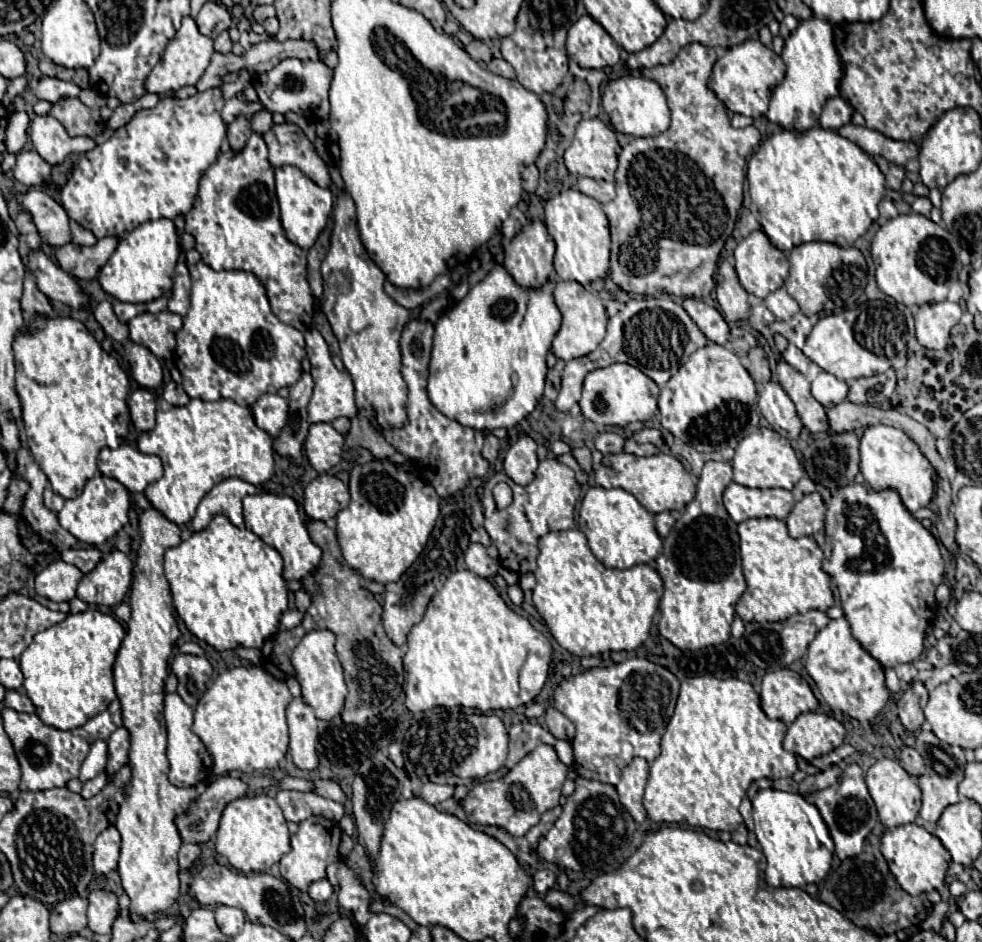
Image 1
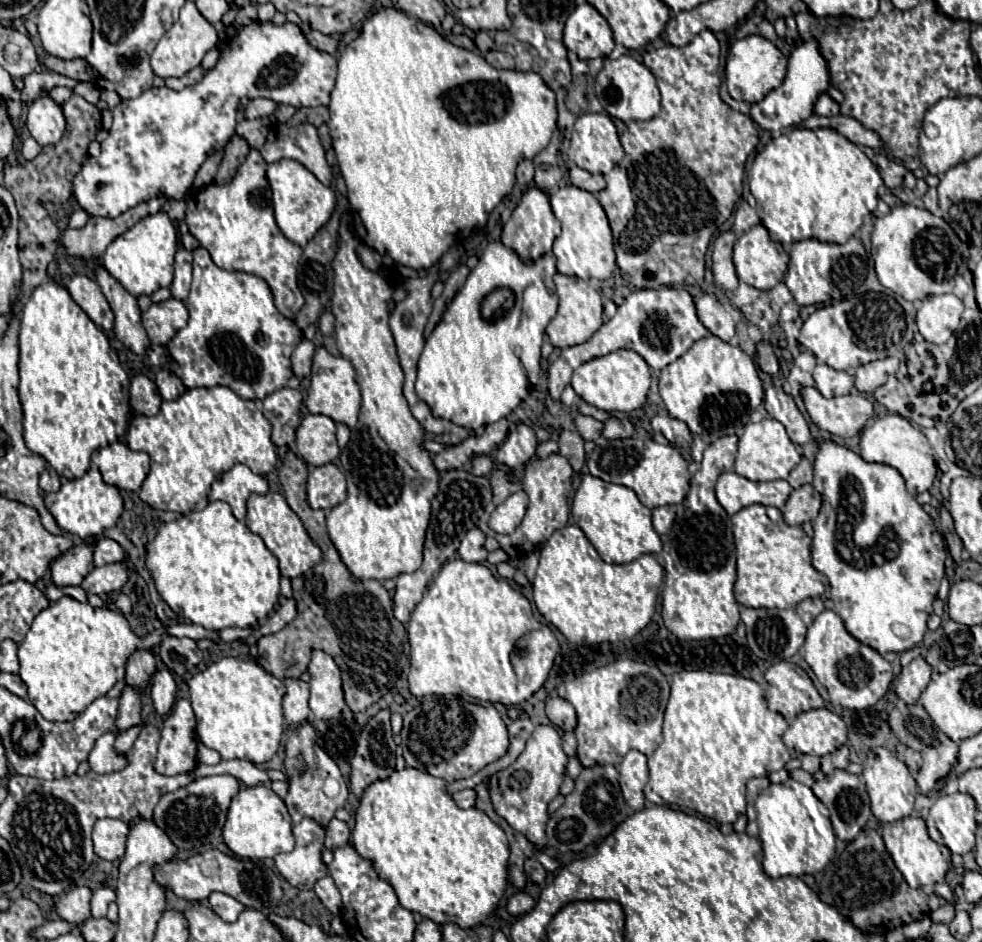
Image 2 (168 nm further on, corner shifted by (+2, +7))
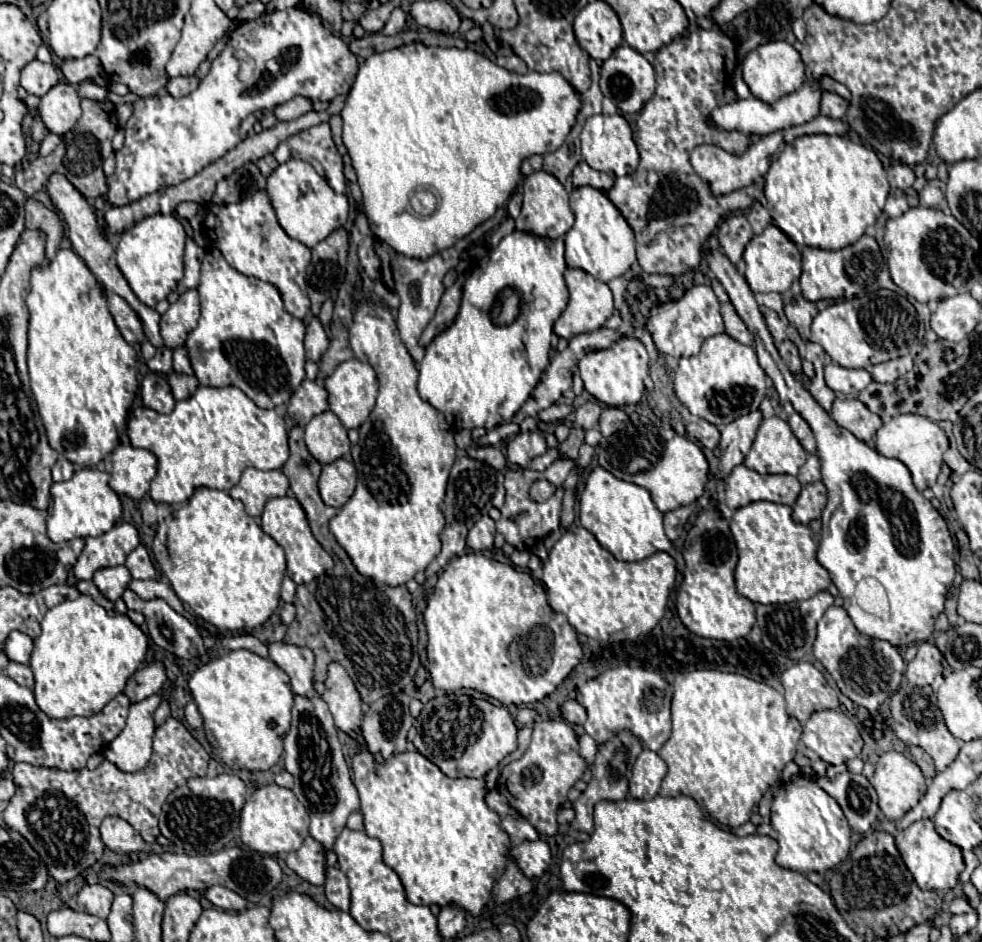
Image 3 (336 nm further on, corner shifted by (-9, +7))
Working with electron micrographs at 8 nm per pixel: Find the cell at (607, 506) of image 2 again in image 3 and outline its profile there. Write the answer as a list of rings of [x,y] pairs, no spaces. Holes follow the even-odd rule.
[[[596,467],[590,473],[586,489],[580,495],[580,523],[618,561],[640,561],[656,551],[672,549],[672,543],[662,529],[662,513],[652,503],[650,493],[644,487],[616,479],[602,467]]]

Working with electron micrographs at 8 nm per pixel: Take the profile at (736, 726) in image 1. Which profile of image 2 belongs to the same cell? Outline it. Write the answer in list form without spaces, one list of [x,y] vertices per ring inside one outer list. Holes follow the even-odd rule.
[[[703,669],[683,670],[673,675],[671,697],[665,709],[663,743],[649,757],[649,783],[645,797],[655,805],[671,805],[679,809],[697,811],[717,823],[735,823],[745,813],[745,785],[753,777],[765,777],[771,771],[783,769],[791,757],[781,741],[787,729],[785,719],[779,713],[767,709],[765,691],[753,679],[709,673]]]

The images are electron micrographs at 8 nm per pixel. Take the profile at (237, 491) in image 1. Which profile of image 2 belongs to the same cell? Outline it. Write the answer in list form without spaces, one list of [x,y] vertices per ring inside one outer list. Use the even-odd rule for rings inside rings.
[[[235,465],[231,471],[223,473],[211,487],[209,501],[227,501],[233,509],[233,515],[243,523],[245,521],[245,505],[251,493],[267,493],[269,483],[263,475],[253,473],[247,465]]]

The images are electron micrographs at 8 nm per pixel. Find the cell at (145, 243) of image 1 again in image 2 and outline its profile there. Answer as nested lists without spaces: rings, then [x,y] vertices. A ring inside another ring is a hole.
[[[159,211],[155,215],[147,215],[139,223],[135,223],[129,231],[119,235],[103,255],[103,267],[135,297],[151,295],[161,287],[169,287],[173,281],[173,257],[177,251],[177,231],[167,217],[167,213]]]

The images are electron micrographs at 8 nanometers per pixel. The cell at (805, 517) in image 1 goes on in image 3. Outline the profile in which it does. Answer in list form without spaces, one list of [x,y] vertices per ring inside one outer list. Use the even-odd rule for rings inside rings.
[[[820,481],[804,485],[798,495],[798,501],[794,505],[792,519],[808,525],[810,521],[820,519],[824,507],[826,507],[826,487]]]

